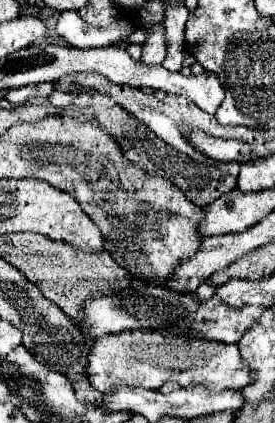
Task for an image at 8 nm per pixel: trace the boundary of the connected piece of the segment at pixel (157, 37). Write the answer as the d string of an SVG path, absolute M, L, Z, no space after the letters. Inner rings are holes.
M148 26L150 38L142 44L142 62L146 64L160 64L166 56L166 36L164 36L164 26Z

